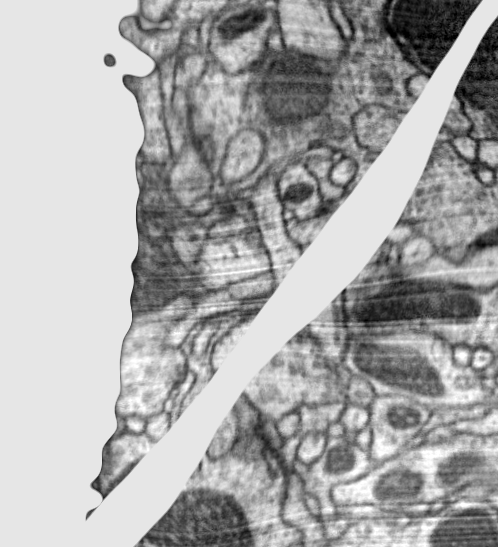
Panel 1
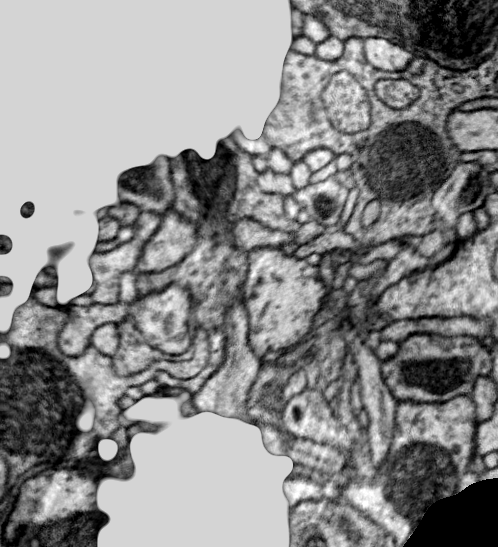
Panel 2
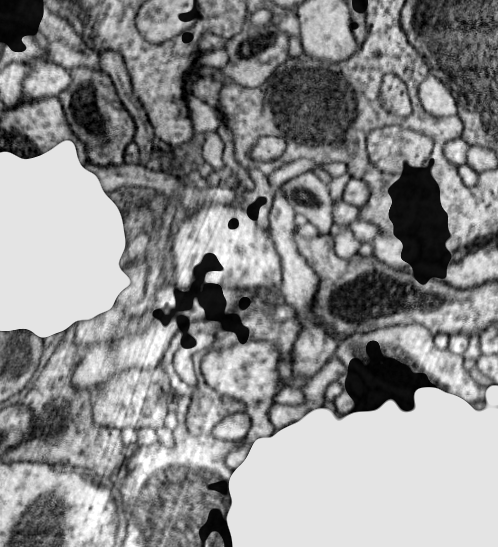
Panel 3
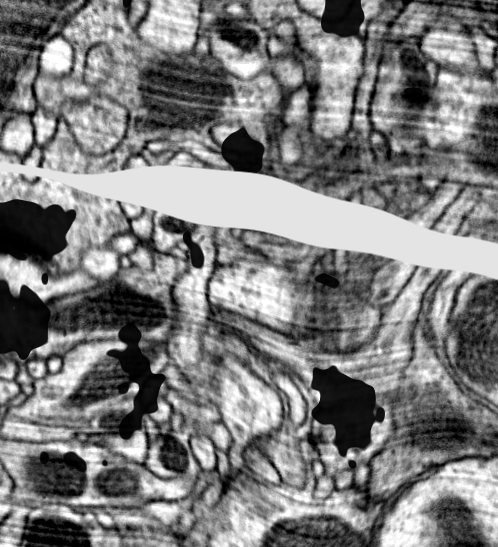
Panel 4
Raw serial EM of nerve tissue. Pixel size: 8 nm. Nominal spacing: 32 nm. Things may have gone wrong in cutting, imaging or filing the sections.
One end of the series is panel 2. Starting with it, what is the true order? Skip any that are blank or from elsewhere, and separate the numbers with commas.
2, 3, 4, 1

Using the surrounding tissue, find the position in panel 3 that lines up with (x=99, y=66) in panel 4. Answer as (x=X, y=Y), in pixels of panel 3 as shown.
(x=394, y=96)

